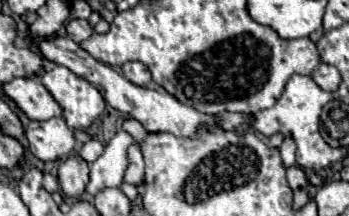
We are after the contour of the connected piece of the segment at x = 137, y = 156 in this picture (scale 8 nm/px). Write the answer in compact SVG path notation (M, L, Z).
M132 143L132 147L128 147L128 169L124 175L126 183L138 185L144 179L144 159L140 153L140 147L136 143Z

